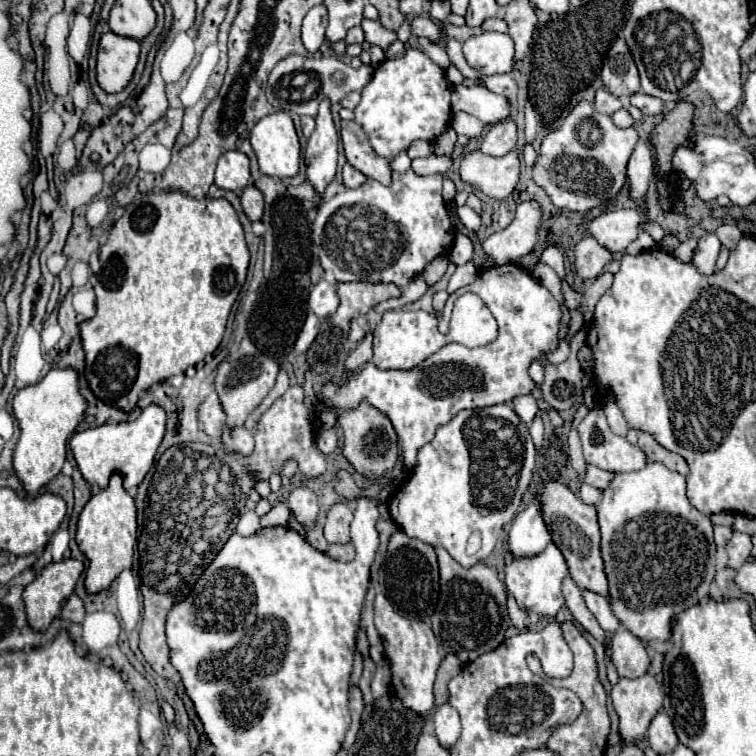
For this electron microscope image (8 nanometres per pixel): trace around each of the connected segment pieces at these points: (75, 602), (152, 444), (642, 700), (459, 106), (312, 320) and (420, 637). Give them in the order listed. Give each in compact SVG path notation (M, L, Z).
M73 594L73 596L67 600L67 604L65 604L63 610L61 610L61 616L67 618L67 620L71 620L71 622L77 622L77 624L83 622L83 618L85 618L85 608L83 608L83 602L79 600L77 594Z
M147 406L141 416L133 422L121 422L121 424L103 424L99 428L91 428L91 430L83 430L73 434L73 438L69 440L69 446L73 450L75 462L79 472L83 474L85 482L89 486L97 486L97 488L105 488L111 474L119 474L123 478L123 486L125 490L135 496L137 486L141 484L141 480L145 478L145 474L151 470L157 448L163 440L165 434L165 410L161 406Z
M651 674L635 680L619 678L611 690L613 708L619 714L619 732L623 742L637 742L645 736L653 716L663 706L663 690Z
M453 86L451 96L451 108L455 112L463 110L475 118L479 118L483 124L497 124L501 120L507 120L511 114L511 104L505 96L493 94L485 86Z
M309 312L307 314L307 320L305 320L305 324L303 324L303 328L301 328L301 334L297 336L297 342L295 342L295 346L293 346L293 352L295 352L295 354L303 354L303 352L313 344L315 336L317 336L317 332L319 332L319 326L321 326L319 318L317 318L313 312Z
M383 594L375 596L375 628L385 638L385 656L391 664L391 690L397 694L405 708L415 710L417 714L429 718L433 714L433 682L437 668L441 664L439 644L433 630L421 620L407 620L399 616Z

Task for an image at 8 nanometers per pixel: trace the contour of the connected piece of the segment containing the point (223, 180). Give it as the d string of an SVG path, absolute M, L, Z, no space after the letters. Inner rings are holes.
M239 150L225 152L217 162L215 184L223 190L231 190L231 192L239 194L239 190L243 190L245 186L251 184L249 158Z

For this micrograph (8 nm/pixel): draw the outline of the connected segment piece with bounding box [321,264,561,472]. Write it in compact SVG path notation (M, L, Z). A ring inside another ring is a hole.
M515 264L493 266L481 272L473 284L453 292L443 308L439 332L447 334L449 318L455 300L463 292L475 292L487 304L497 320L499 334L495 342L479 348L465 348L463 344L445 344L425 362L413 370L379 370L373 362L367 362L361 372L347 372L339 382L327 380L321 388L321 402L327 408L353 410L363 400L381 410L397 430L397 438L403 450L403 468L409 472L415 466L417 450L431 442L435 430L447 424L459 410L493 406L511 402L519 394L533 390L533 380L527 368L533 358L557 348L557 332L561 308L559 302L541 286L529 272Z

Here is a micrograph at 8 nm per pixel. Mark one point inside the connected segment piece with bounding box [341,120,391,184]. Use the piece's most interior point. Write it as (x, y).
(359, 154)

